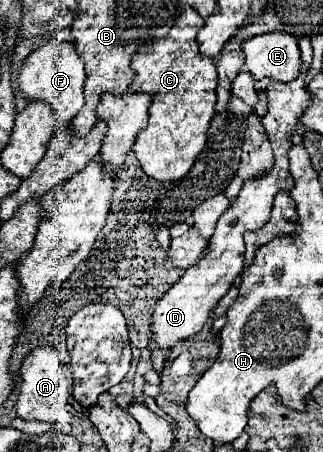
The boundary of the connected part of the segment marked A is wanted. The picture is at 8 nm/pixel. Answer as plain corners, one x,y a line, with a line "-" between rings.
36,347
34,351
28,353
28,357
24,359
22,367
20,367
20,395
16,401
16,411
18,417
26,419
26,421
46,421
46,423
66,423
74,411
70,397
72,397
72,367
70,367
70,357
68,350
56,349
56,347

